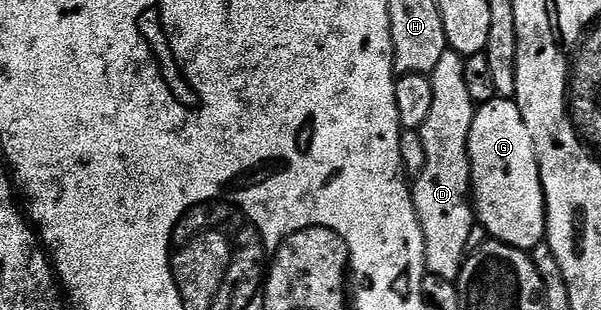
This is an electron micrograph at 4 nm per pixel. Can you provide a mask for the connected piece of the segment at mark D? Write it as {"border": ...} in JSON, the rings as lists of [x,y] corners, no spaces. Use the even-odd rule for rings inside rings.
{"border":[[[447,50],[437,61],[437,69],[429,76],[433,85],[433,106],[421,128],[423,135],[423,172],[413,183],[415,212],[425,241],[425,265],[427,275],[435,275],[450,283],[458,280],[465,260],[466,246],[471,231],[477,225],[473,210],[471,189],[471,162],[467,152],[469,133],[473,125],[477,105],[469,97],[465,86],[464,56]]]}

